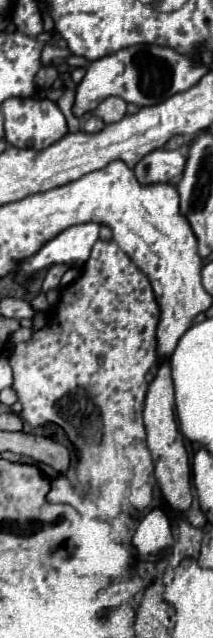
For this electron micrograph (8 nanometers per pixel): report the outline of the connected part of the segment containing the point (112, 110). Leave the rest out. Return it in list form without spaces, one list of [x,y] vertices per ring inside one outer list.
[[[107,97],[105,103],[101,103],[95,109],[95,115],[109,125],[109,123],[121,121],[121,117],[125,117],[125,109],[127,109],[127,103],[121,97]]]

